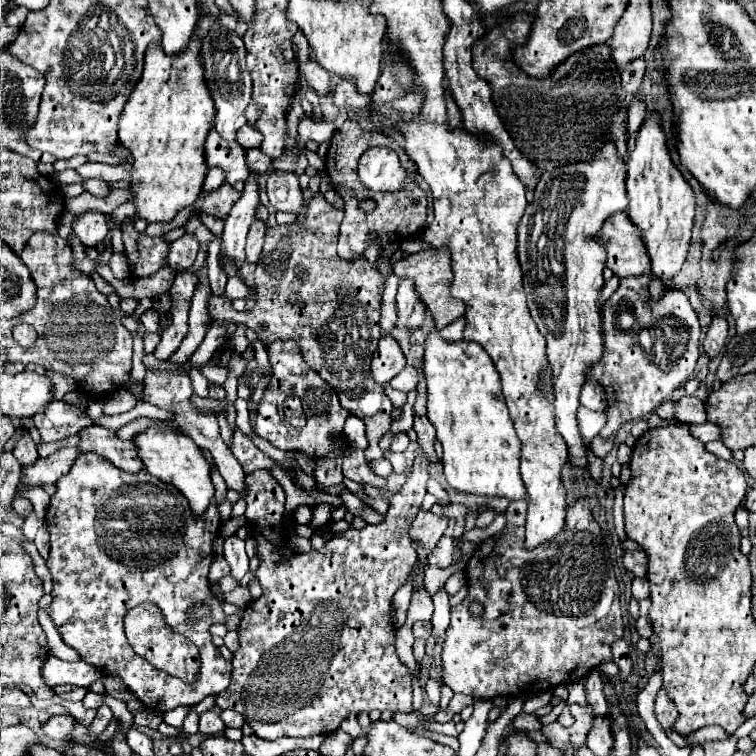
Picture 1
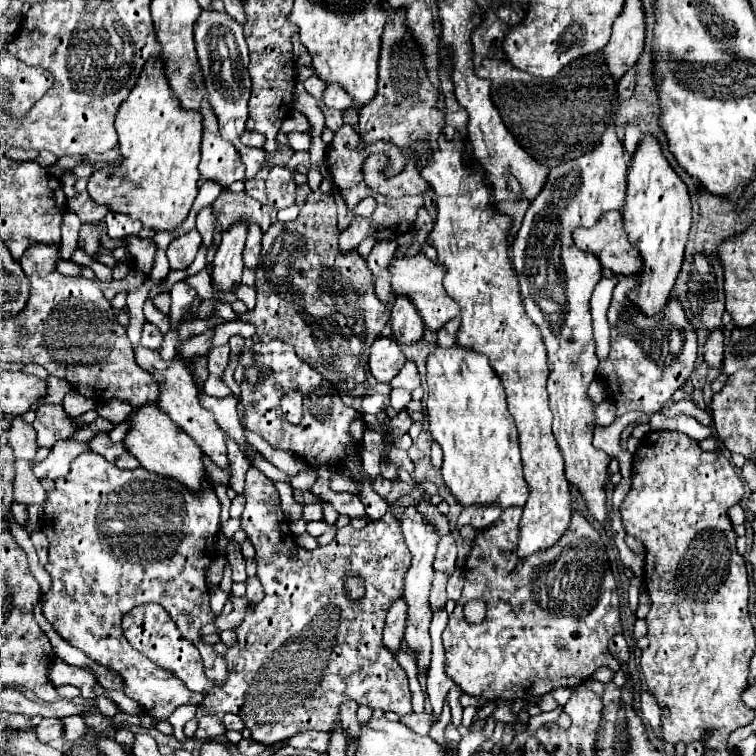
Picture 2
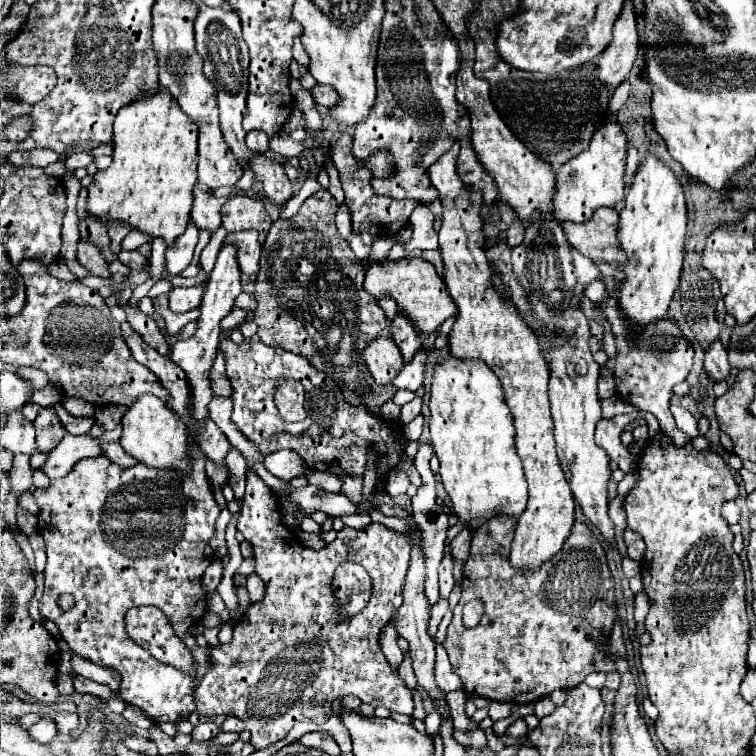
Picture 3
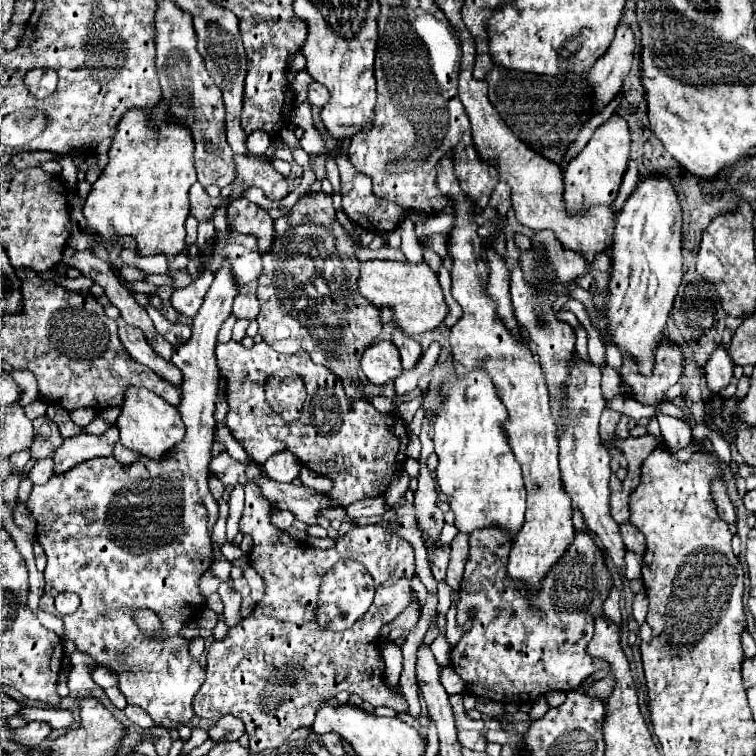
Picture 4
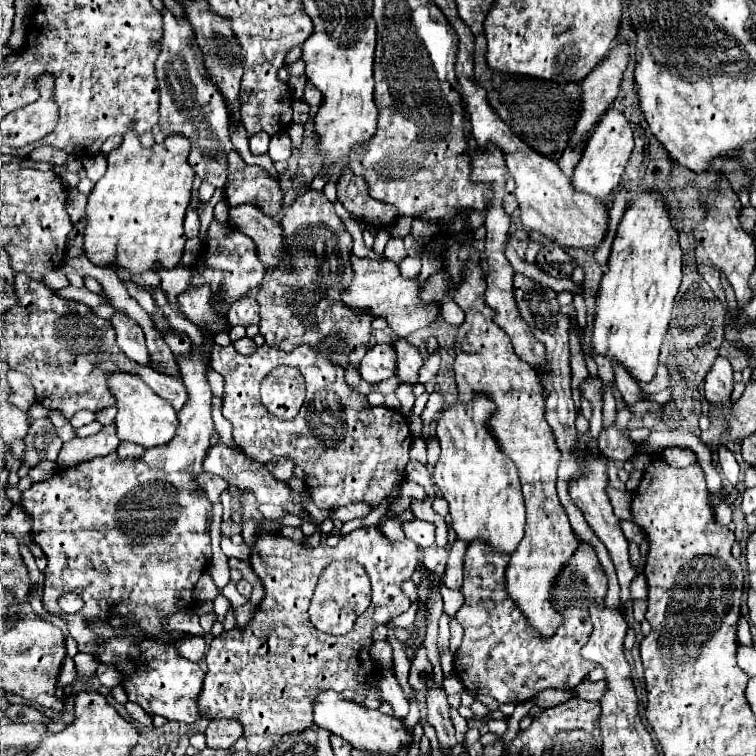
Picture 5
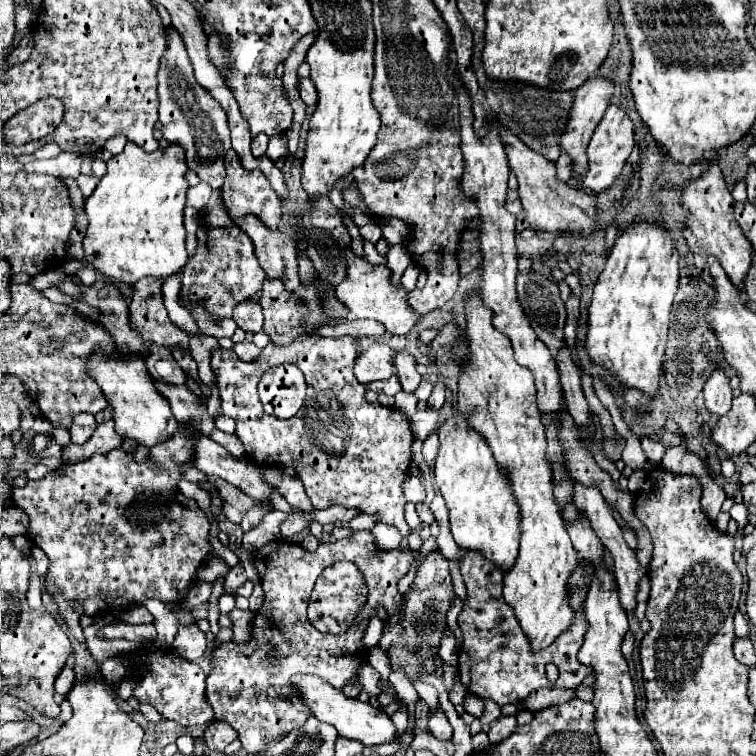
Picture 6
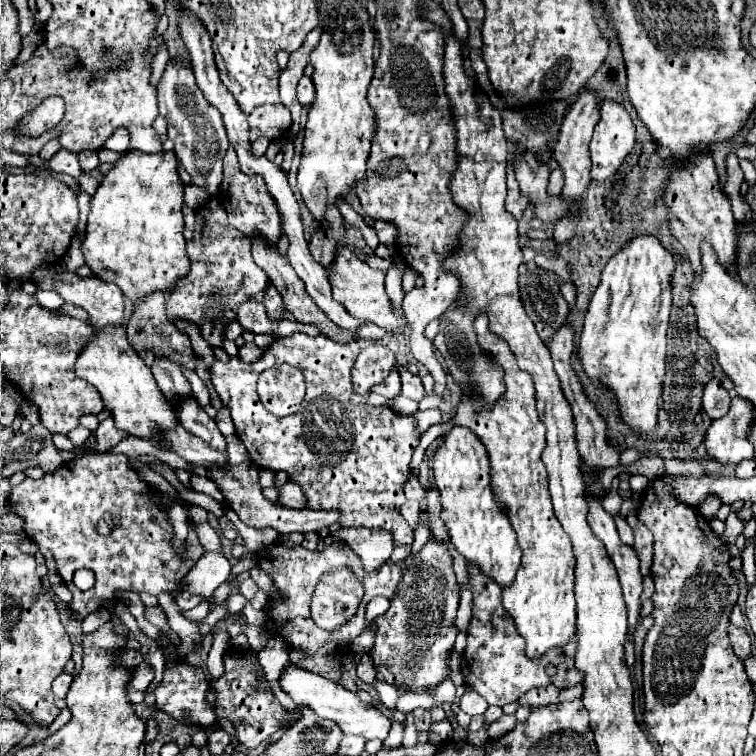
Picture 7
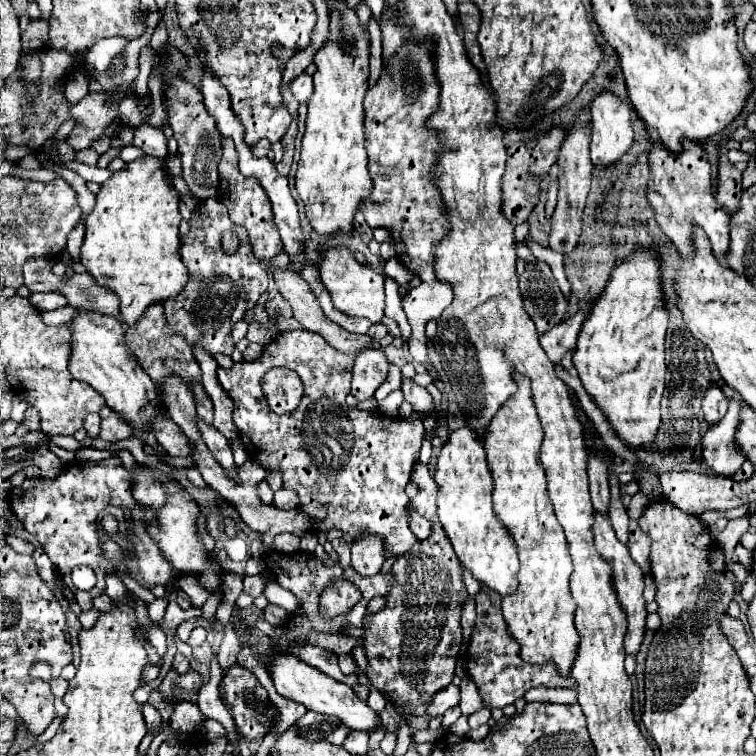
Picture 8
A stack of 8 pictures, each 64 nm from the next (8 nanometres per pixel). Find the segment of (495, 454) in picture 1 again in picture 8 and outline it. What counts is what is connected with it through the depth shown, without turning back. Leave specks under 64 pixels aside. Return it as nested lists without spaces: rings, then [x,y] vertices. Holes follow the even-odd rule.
[[[460,428],[450,434],[448,442],[440,450],[438,466],[434,472],[438,484],[438,518],[454,546],[454,552],[462,566],[486,588],[498,592],[502,598],[514,594],[518,588],[518,556],[514,540],[498,524],[492,510],[492,474],[486,462],[486,450],[470,432],[470,428]]]

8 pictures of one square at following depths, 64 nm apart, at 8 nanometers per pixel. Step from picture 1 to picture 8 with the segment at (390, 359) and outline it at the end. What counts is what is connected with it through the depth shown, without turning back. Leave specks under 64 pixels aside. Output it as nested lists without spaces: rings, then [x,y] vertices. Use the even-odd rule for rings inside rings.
[[[380,348],[360,352],[352,368],[352,394],[358,402],[374,396],[378,386],[386,380],[388,360]]]

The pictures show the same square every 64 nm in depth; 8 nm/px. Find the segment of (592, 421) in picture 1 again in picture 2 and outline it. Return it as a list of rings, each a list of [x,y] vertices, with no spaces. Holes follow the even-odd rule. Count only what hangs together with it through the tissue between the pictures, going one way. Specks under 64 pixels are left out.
[[[604,400],[600,406],[596,406],[596,426],[612,424],[614,416],[616,416],[616,404],[612,400]]]

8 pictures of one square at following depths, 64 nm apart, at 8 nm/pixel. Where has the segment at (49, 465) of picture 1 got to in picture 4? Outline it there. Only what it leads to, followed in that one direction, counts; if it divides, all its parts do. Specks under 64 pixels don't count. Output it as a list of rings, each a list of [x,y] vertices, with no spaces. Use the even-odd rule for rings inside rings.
[[[110,426],[108,432],[100,436],[78,434],[74,438],[66,438],[62,446],[54,454],[54,474],[68,472],[76,464],[84,460],[92,460],[96,456],[110,456],[112,444],[118,442],[118,428]]]

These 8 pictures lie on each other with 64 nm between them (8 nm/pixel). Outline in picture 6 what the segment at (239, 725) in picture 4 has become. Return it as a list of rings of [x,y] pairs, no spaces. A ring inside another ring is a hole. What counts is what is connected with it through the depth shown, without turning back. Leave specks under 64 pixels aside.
[[[220,720],[210,722],[204,732],[204,742],[208,742],[208,748],[214,752],[224,752],[224,748],[236,738],[238,738],[236,730],[228,722],[220,722]]]

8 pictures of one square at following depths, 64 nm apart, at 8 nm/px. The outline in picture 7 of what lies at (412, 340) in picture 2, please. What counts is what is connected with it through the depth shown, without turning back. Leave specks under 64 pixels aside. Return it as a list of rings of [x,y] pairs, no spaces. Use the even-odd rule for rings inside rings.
[[[400,366],[400,376],[402,376],[402,396],[408,396],[412,400],[422,400],[424,398],[424,386],[420,382],[420,376],[410,374],[404,366]]]

